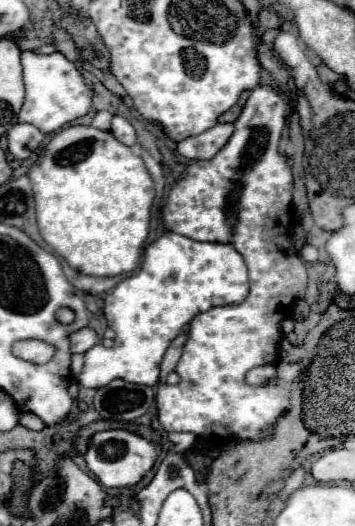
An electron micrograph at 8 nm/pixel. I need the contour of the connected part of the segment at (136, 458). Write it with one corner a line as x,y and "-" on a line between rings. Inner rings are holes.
111,429
95,433
89,441
89,449
85,453
87,467
95,473
99,483
107,489
129,489
143,481
143,477
155,467
161,455
161,447
147,441
137,433
129,433
125,429

